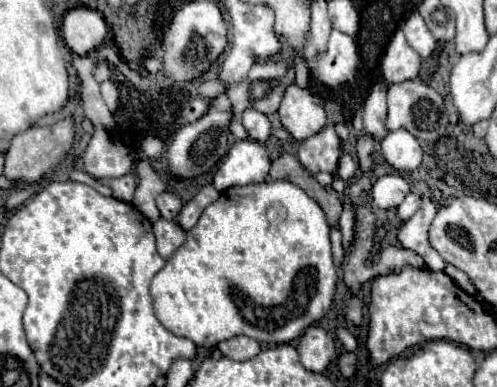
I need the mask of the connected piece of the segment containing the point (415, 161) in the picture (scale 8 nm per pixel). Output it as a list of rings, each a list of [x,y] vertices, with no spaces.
[[[407,129],[391,131],[381,141],[381,149],[387,163],[393,165],[397,171],[413,171],[421,165],[423,149]]]

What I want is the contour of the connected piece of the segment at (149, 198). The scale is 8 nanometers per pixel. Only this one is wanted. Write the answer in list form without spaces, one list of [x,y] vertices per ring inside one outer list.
[[[139,159],[139,185],[135,189],[131,205],[137,207],[149,221],[153,221],[153,201],[159,193],[167,189],[167,181],[157,175],[157,171],[147,163]]]

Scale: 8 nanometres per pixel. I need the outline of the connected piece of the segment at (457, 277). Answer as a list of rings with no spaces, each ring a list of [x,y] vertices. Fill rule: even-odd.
[[[447,265],[447,271],[445,271],[445,273],[447,273],[463,291],[467,291],[469,295],[477,295],[477,293],[475,293],[475,287],[471,285],[471,281],[467,281],[467,275],[465,275],[465,273],[459,273],[459,269],[455,269],[453,265]]]

